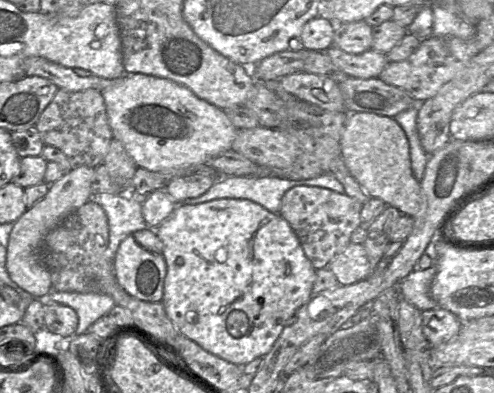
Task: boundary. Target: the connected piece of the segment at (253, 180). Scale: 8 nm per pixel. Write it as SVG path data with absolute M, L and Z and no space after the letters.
M325 173L320 176L308 179L291 180L288 178L278 177L274 175L220 175L214 181L210 188L200 196L187 198L182 203L199 204L209 200L218 198L245 198L259 203L267 210L278 213L280 209L283 194L291 187L297 185L319 186L333 190L338 193L345 193L343 185L331 173Z

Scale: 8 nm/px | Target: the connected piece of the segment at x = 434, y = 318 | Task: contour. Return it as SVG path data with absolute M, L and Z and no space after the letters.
M443 308L422 311L422 330L430 347L449 342L459 333L462 323L456 315Z

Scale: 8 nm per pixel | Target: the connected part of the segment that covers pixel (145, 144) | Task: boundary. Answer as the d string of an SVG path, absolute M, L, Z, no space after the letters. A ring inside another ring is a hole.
M125 73L114 85L101 93L113 138L123 144L137 167L150 171L184 170L193 165L207 164L217 154L231 149L238 132L223 109L200 99L185 86L170 79Z

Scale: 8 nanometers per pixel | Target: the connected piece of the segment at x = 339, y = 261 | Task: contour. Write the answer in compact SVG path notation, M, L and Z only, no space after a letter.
M350 242L327 266L340 285L351 285L371 275L371 265L363 244Z

